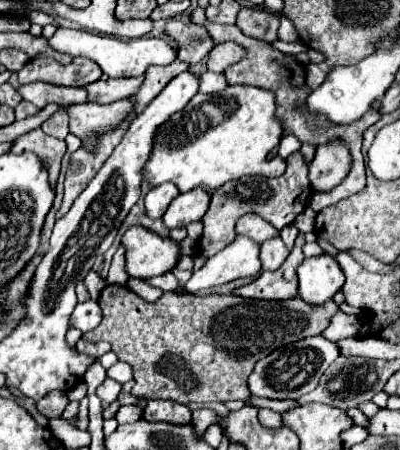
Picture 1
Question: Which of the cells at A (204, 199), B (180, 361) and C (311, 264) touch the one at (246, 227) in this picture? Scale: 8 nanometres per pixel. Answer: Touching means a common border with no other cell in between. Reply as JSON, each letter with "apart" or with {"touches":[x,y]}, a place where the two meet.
{"A":"apart","B":"apart","C":"apart"}

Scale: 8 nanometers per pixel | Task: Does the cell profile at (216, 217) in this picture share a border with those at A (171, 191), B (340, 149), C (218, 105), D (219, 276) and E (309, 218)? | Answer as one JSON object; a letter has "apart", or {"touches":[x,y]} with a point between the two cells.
{"A":"apart","B":{"touches":[309,179]},"C":{"touches":[254,175]},"D":{"touches":[223,248]},"E":{"touches":[299,213]}}

